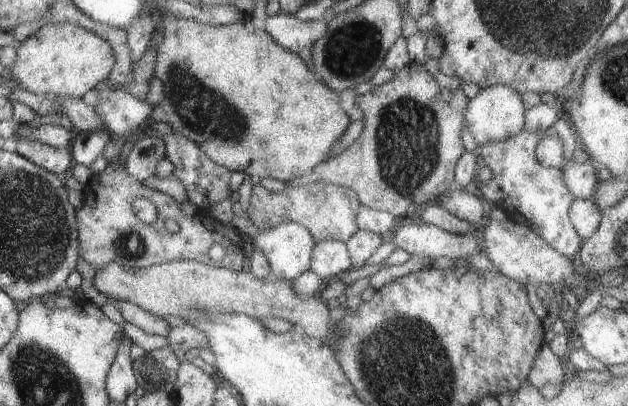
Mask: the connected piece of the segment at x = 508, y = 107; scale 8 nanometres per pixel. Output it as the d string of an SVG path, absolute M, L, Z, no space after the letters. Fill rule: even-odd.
M493 85L477 91L473 98L468 100L462 126L469 131L477 146L488 142L506 141L523 129L524 111L520 96L512 88Z

